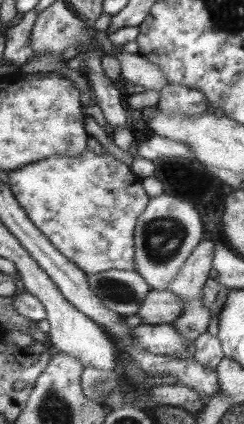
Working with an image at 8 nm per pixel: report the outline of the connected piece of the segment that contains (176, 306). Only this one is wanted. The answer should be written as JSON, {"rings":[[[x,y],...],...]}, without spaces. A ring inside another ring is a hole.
{"rings":[[[152,290],[140,302],[137,315],[142,320],[142,324],[171,324],[180,317],[184,307],[185,305],[179,295],[168,290]]]}

